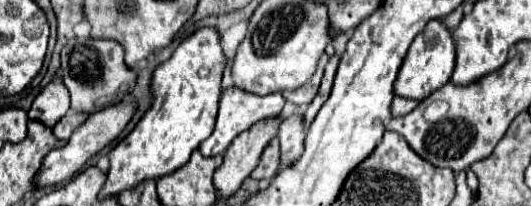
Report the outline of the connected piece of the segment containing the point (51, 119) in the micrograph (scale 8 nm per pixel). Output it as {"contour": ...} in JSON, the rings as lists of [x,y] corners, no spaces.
{"contour":[[[54,78],[32,102],[32,108],[28,110],[30,120],[38,120],[44,126],[52,128],[70,108],[70,96],[66,94],[66,86],[62,86],[62,80]]]}

